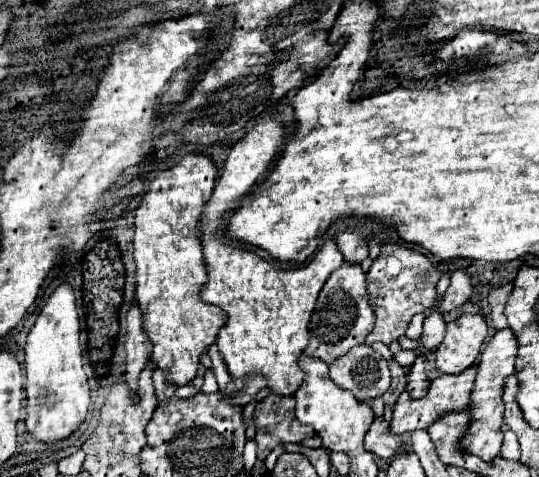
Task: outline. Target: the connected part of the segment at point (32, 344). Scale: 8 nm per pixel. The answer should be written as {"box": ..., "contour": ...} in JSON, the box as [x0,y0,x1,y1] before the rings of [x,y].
{"box":[26,282,90,442],"contour":[[[62,282],[46,300],[36,324],[26,340],[26,430],[42,442],[54,442],[70,436],[86,418],[90,404],[88,378],[82,368],[80,320],[76,312],[74,290]]]}

